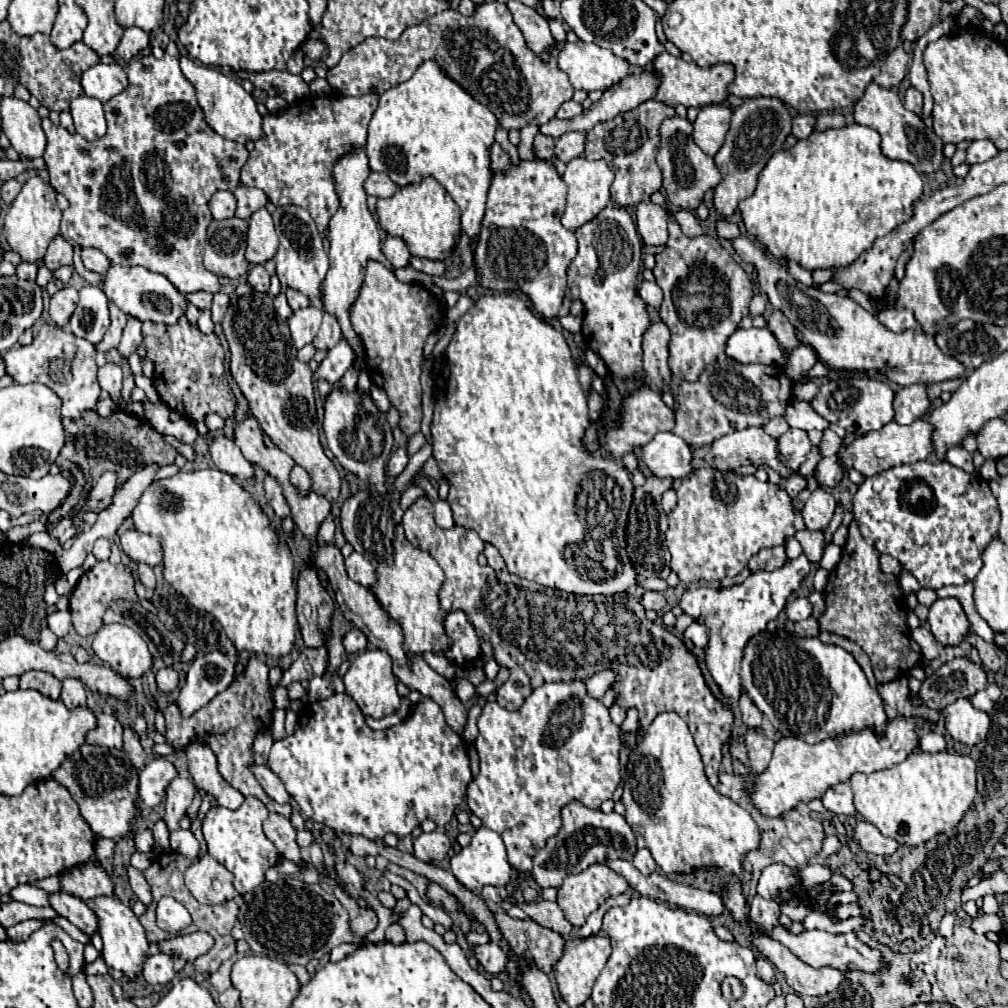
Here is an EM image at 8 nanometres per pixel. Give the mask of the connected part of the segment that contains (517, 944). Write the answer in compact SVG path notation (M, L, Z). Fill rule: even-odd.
M496 913L496 921L500 921L500 931L508 937L508 943L518 957L534 963L544 973L554 971L564 951L562 935L532 919L512 919L506 913Z

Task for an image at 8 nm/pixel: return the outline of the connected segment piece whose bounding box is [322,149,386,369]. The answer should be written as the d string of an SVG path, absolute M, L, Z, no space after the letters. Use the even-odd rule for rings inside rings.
M356 149L354 153L344 155L334 165L334 179L336 179L336 193L340 197L340 209L330 219L330 269L326 273L326 279L322 283L322 303L324 311L334 315L342 329L342 339L354 349L354 369L362 369L362 347L360 337L352 329L350 323L350 309L358 297L358 291L364 281L366 263L368 261L380 261L384 263L386 257L380 249L380 231L372 217L372 213L366 207L366 193L364 193L364 179L368 177L368 157L364 149Z

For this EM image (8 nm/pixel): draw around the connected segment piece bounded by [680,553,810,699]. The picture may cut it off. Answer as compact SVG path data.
M804 553L788 561L782 569L776 571L758 571L752 573L742 585L732 587L700 587L694 591L686 591L682 595L680 607L690 617L700 617L698 621L708 627L710 641L706 649L706 665L714 677L714 681L720 685L724 697L738 699L740 697L740 661L744 655L746 643L766 629L768 621L776 619L778 613L784 609L786 599L792 591L796 591L802 585L802 579L810 571L810 561L804 557Z

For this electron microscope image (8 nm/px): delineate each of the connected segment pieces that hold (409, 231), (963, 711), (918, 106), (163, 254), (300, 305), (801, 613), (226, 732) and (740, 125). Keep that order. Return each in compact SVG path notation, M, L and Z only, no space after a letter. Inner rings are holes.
M426 177L420 185L398 189L388 199L378 199L376 213L380 227L390 237L404 239L410 253L420 259L446 259L460 237L460 207L434 177Z
M970 699L954 701L952 705L946 705L942 713L946 721L946 731L952 735L954 741L960 741L964 745L976 745L988 733L990 717L984 711L974 709Z
M910 87L910 89L906 91L906 99L904 99L904 107L906 107L908 111L914 111L916 115L920 115L920 113L922 113L922 93L920 93L918 89Z
M174 41L162 59L154 55L134 57L126 65L126 73L126 91L106 103L108 133L102 139L90 143L78 133L70 135L64 127L42 119L42 129L48 137L44 161L48 163L50 183L70 203L62 211L60 233L80 247L100 249L112 263L140 265L164 275L182 295L196 291L216 293L220 281L202 265L206 229L212 221L208 201L220 187L240 185L240 169L248 159L248 151L244 145L220 137L204 121L196 91L180 71L180 55Z
M284 289L284 295L286 295L288 305L292 307L292 311L298 311L298 309L304 309L304 307L310 305L308 297L304 297L304 295L302 295L300 291L296 291L296 289Z
M796 597L794 601L790 601L786 605L786 615L790 621L802 621L802 619L808 619L812 615L812 605L808 599L804 597Z
M250 659L244 673L238 675L238 679L228 687L228 691L218 693L208 705L198 709L192 717L182 717L176 703L164 707L164 717L166 717L164 737L168 743L174 743L180 749L186 749L186 745L192 741L202 741L210 745L218 757L220 775L234 789L238 789L242 795L260 797L264 805L268 807L268 811L276 811L276 813L282 813L284 817L290 817L292 807L270 801L264 789L260 787L260 783L252 777L252 771L248 769L248 765L252 763L252 755L250 755L252 741L256 733L270 727L272 709L274 709L274 701L272 701L272 691L268 685L268 665L260 659Z
M774 97L746 99L738 109L734 109L726 141L714 157L714 163L722 173L722 181L714 189L714 209L718 219L728 219L736 211L738 203L754 193L758 173L766 167L772 153L782 149L784 139L790 135L790 125L792 117L788 107Z

